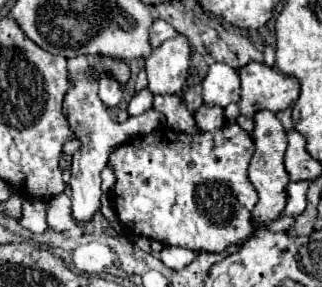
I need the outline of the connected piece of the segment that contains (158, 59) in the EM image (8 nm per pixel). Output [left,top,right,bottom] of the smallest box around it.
[146,34,192,94]

